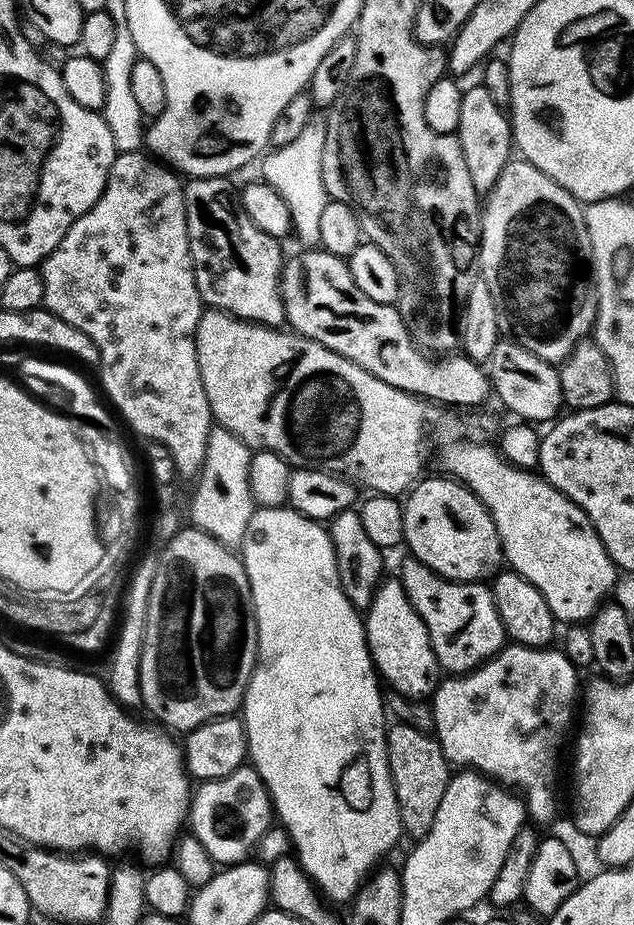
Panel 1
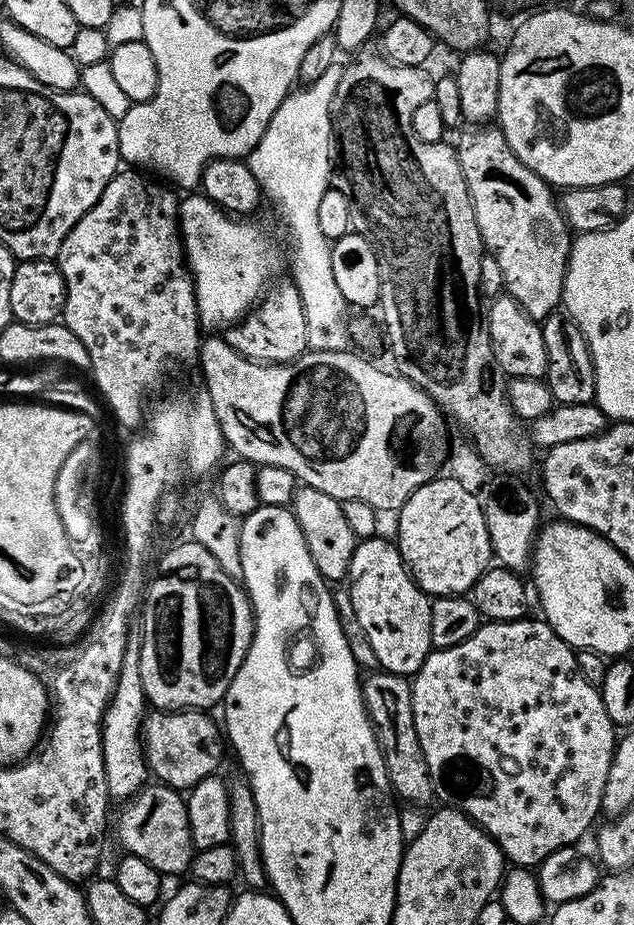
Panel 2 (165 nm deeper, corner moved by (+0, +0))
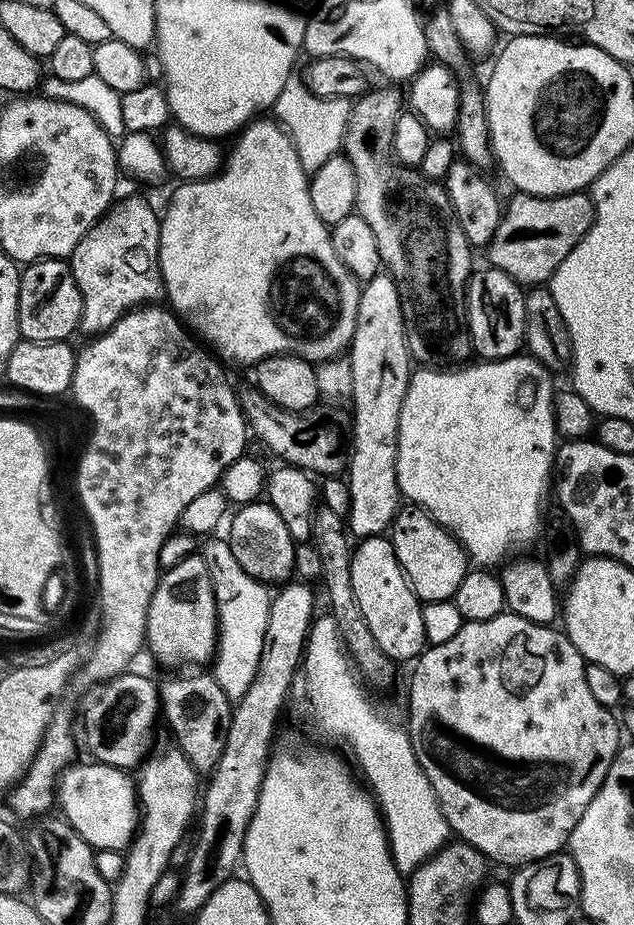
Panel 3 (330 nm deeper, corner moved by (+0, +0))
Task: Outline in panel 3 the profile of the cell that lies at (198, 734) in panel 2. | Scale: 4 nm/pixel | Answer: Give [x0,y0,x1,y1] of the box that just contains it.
[76,670,160,770]

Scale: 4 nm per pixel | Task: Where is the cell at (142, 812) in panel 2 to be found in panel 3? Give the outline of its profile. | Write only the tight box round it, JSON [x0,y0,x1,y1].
[56,762,138,852]

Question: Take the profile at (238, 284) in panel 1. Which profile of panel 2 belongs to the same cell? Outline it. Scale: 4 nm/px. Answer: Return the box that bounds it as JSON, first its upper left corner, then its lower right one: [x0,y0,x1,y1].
[223,282,309,364]

